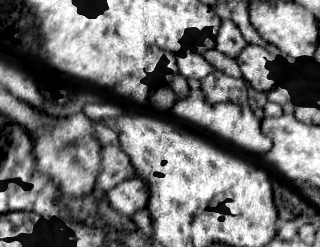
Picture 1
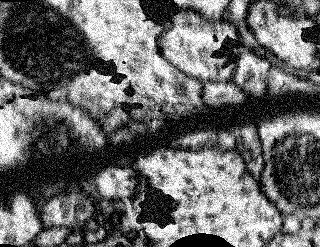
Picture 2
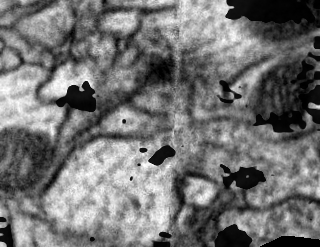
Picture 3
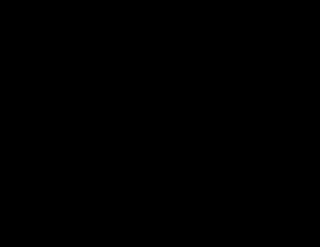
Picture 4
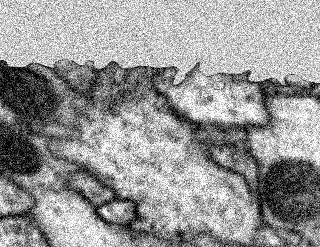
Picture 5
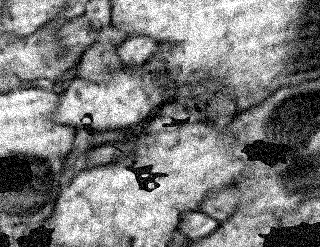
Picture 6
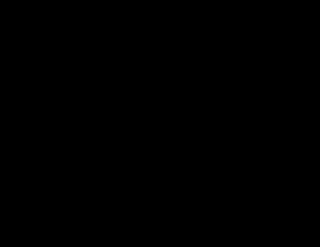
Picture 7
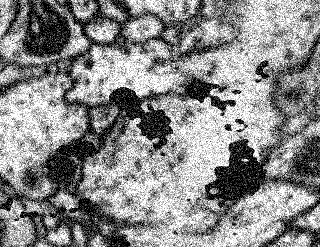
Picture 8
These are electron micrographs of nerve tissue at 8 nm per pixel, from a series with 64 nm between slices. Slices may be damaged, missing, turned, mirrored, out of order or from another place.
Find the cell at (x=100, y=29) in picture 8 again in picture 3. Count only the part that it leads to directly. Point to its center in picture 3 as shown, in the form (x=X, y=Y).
(x=101, y=47)

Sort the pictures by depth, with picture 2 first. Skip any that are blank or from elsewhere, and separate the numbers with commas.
2, 3, 1, 6, 5, 8

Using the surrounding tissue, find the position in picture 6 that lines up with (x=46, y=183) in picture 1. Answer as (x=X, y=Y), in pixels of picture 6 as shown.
(x=277, y=216)

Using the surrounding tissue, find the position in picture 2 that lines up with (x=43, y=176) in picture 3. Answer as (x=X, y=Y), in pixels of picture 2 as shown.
(x=272, y=189)

